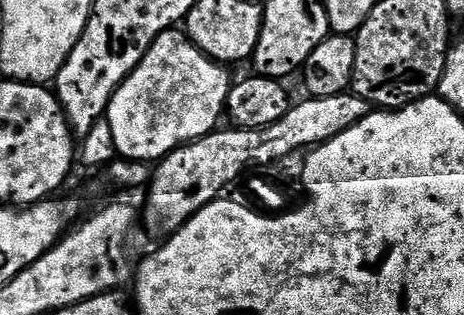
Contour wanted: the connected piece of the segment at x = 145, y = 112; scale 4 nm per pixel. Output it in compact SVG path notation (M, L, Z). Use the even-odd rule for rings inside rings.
M174 28L163 32L155 40L155 44L151 44L151 48L143 56L143 60L138 66L127 76L127 80L123 80L123 84L116 92L111 96L109 101L109 108L107 111L107 119L110 124L111 134L114 136L114 148L116 153L120 155L122 159L128 160L133 164L141 164L146 160L144 158L153 158L152 160L160 160L166 158L169 155L170 150L176 150L179 146L184 146L187 141L187 136L204 136L212 134L214 130L218 129L220 118L223 118L223 104L229 101L229 88L231 85L231 77L224 65L220 62L213 61L212 58L200 50L194 42L190 42L189 35L185 33L184 29Z

